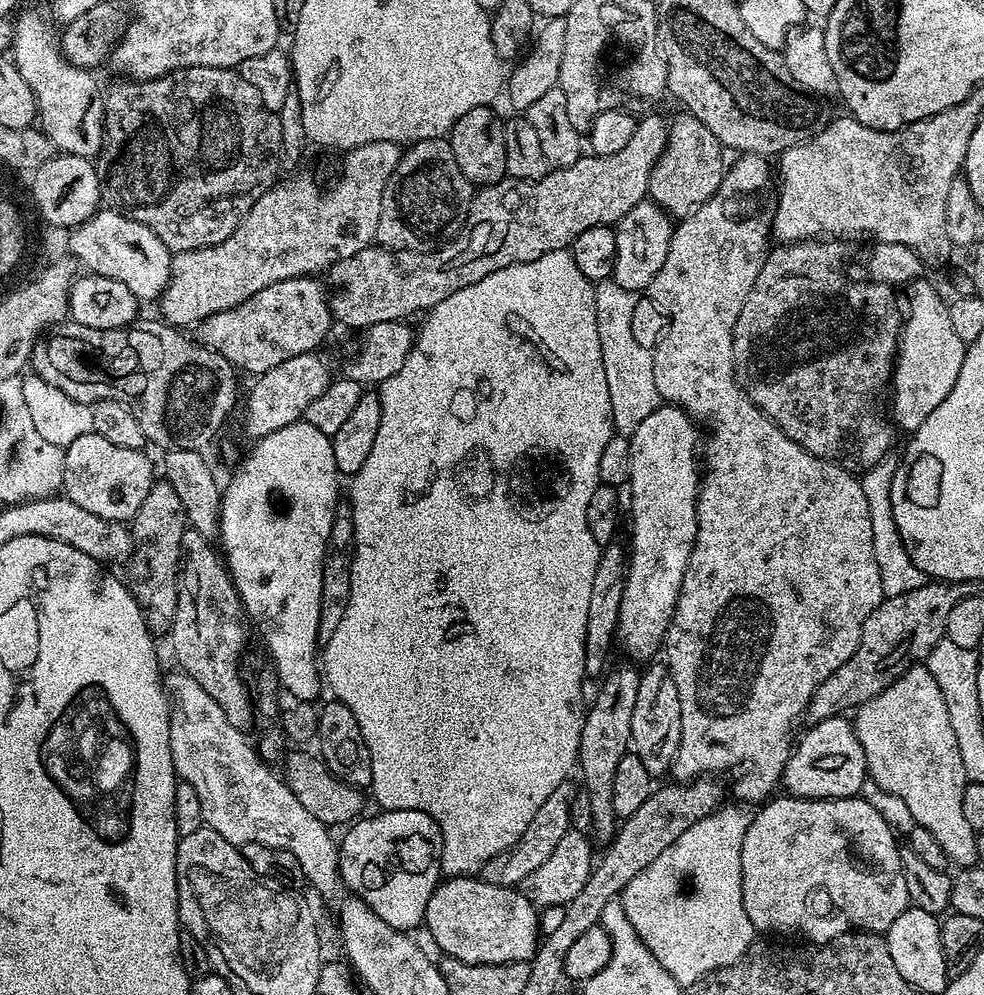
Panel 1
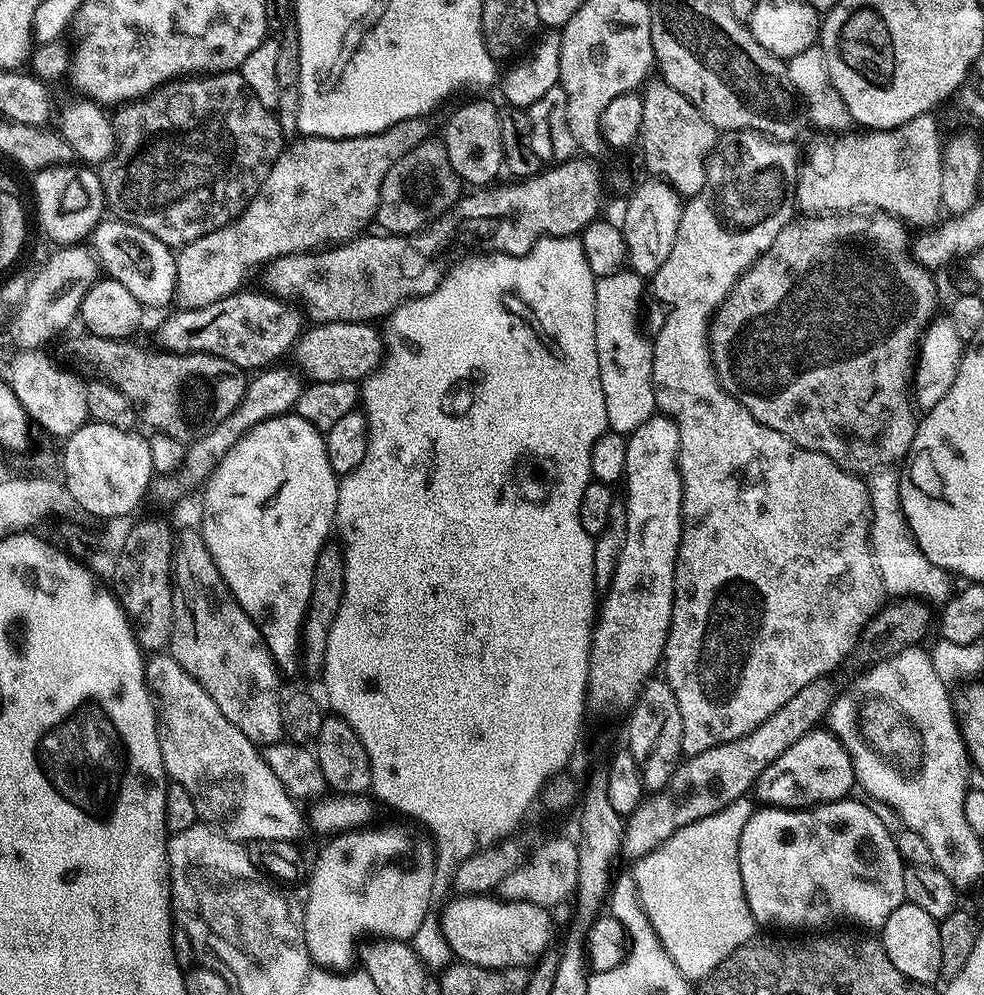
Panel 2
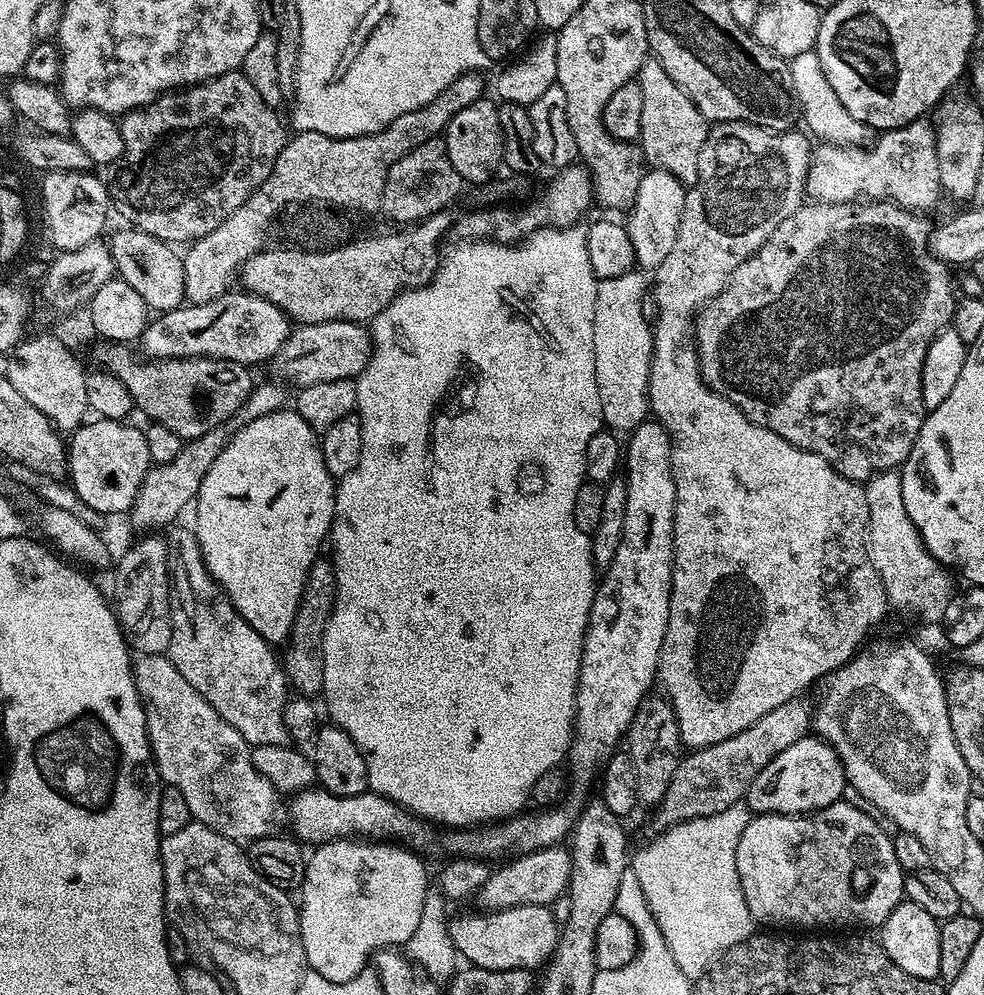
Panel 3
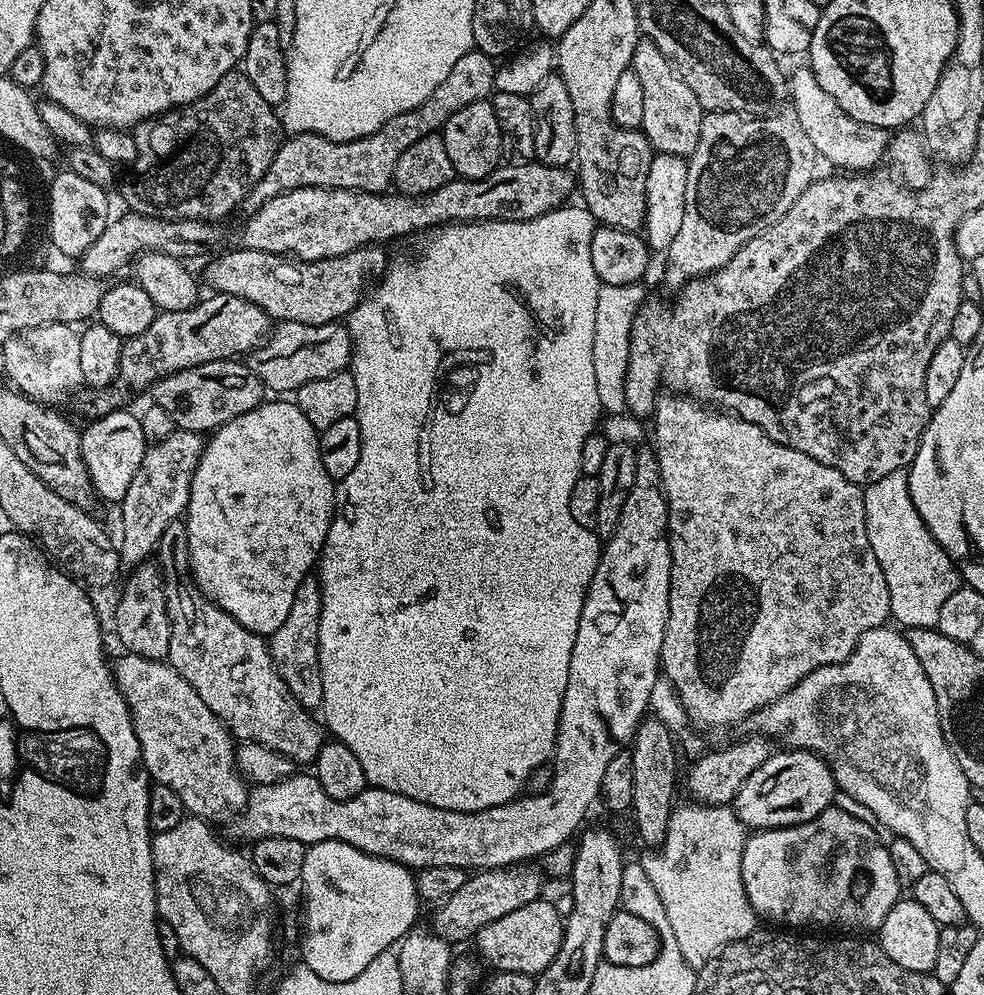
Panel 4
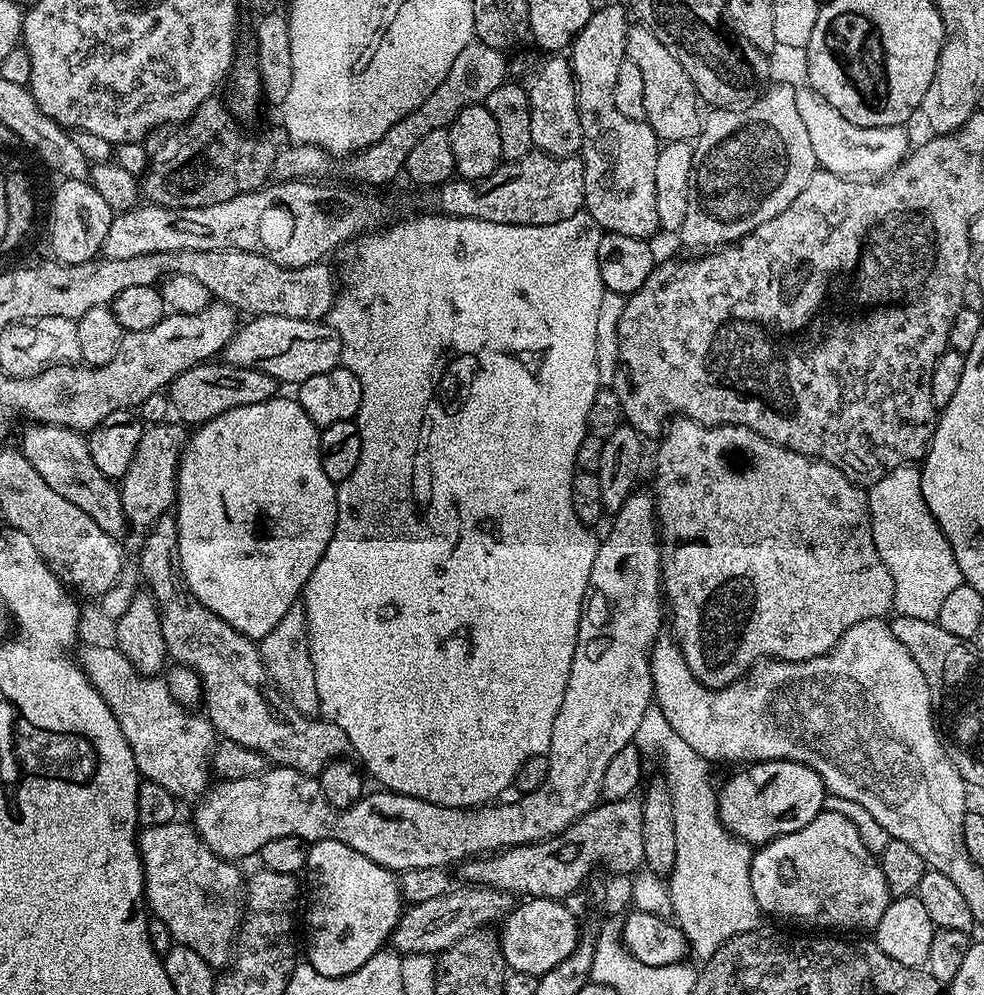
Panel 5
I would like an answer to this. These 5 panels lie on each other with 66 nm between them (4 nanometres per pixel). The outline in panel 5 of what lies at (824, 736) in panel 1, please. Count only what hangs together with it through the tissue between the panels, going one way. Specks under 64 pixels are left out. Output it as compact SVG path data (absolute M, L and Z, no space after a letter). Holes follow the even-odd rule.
M766 760L745 768L748 769L730 777L728 785L719 789L718 807L724 814L740 812L744 819L742 836L749 845L763 846L779 836L802 830L824 811L826 789L812 768L789 760Z

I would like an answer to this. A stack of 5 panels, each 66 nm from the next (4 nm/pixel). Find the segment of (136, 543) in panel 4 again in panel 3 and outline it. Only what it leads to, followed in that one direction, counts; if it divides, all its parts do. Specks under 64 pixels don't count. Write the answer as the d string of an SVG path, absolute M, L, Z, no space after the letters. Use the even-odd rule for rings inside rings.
M219 424L212 431L200 435L196 439L185 441L174 458L169 463L153 465L144 476L139 486L138 494L129 508L131 523L140 532L162 530L173 525L180 512L195 501L202 478L213 465L221 450L231 440L231 427ZM161 528L161 529L160 529Z

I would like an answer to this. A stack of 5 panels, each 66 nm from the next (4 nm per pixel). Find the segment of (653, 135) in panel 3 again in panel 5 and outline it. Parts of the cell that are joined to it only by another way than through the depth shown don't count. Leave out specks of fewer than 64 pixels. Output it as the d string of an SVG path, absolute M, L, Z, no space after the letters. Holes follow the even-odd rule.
M639 22L629 27L624 39L624 54L642 73L644 120L654 130L656 139L661 142L695 141L702 127L702 112L696 109L696 88L690 82L686 70L678 66L674 54L670 54L670 50L666 50L666 46L662 46L662 42L658 42L658 38L654 38L654 34L650 34L650 30Z

